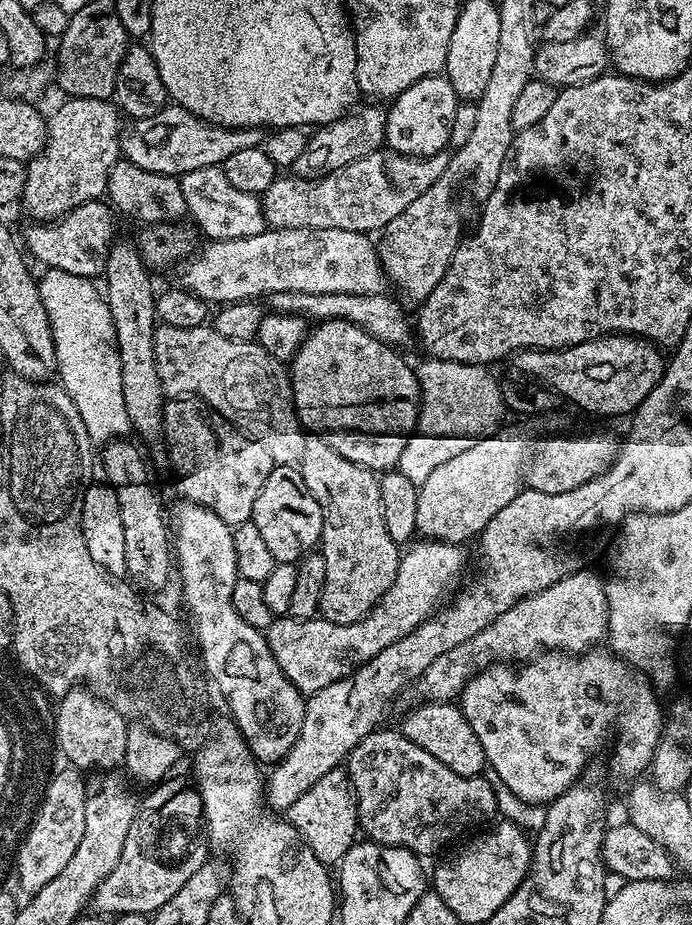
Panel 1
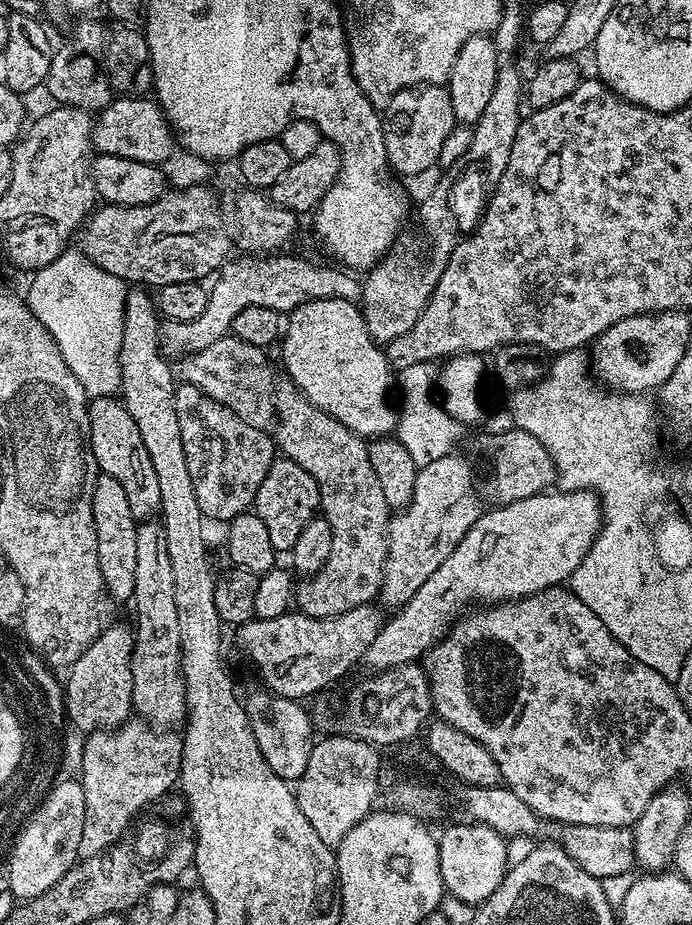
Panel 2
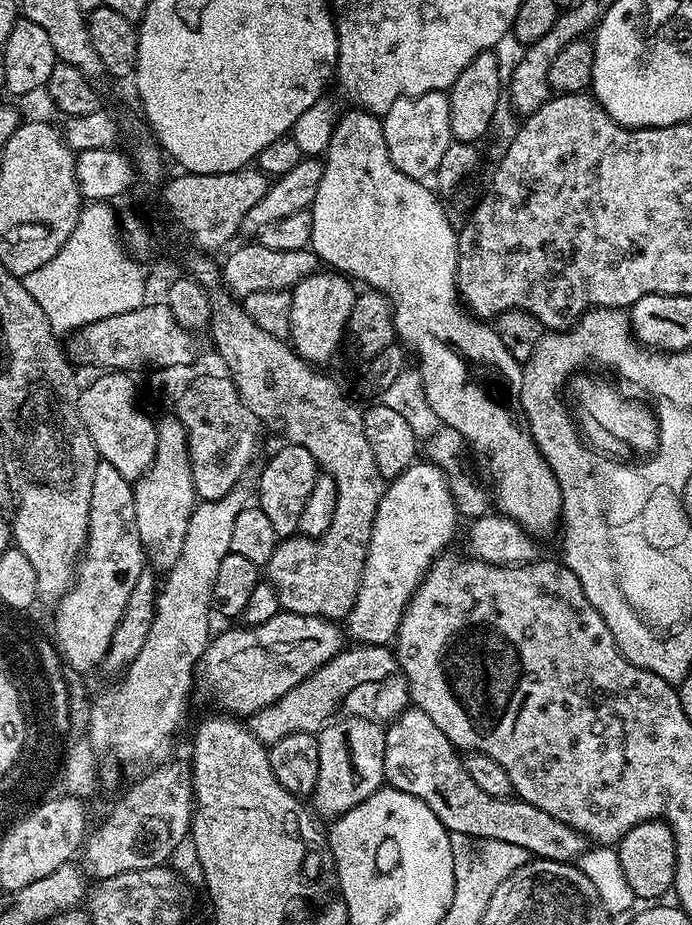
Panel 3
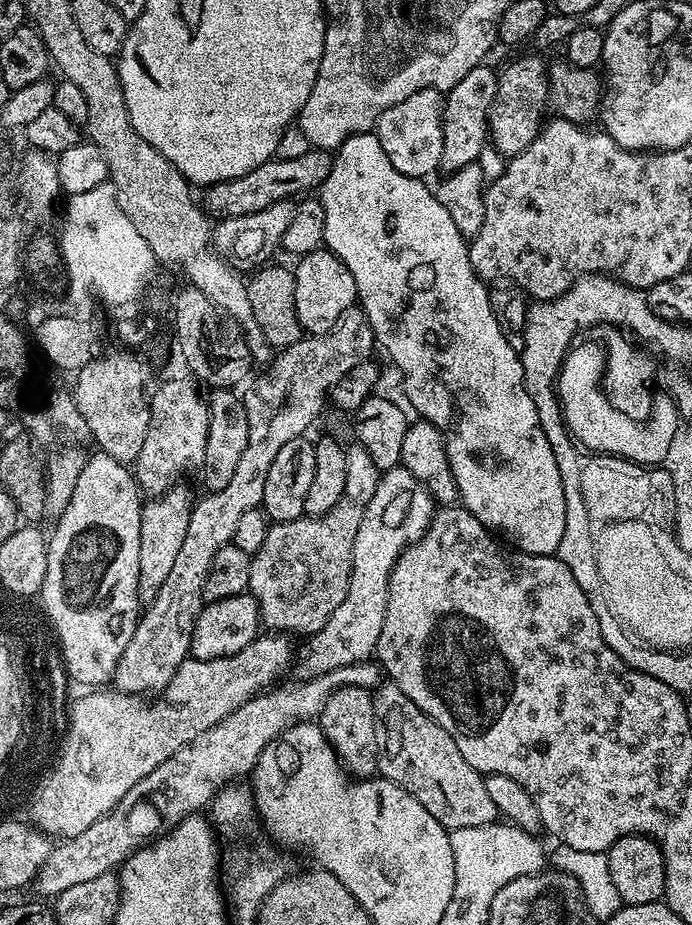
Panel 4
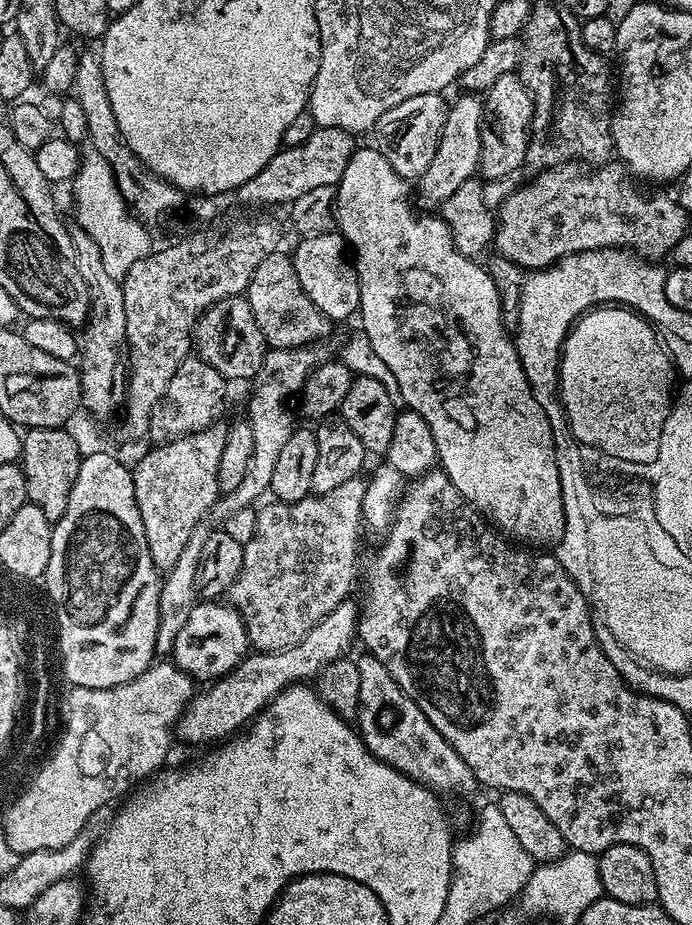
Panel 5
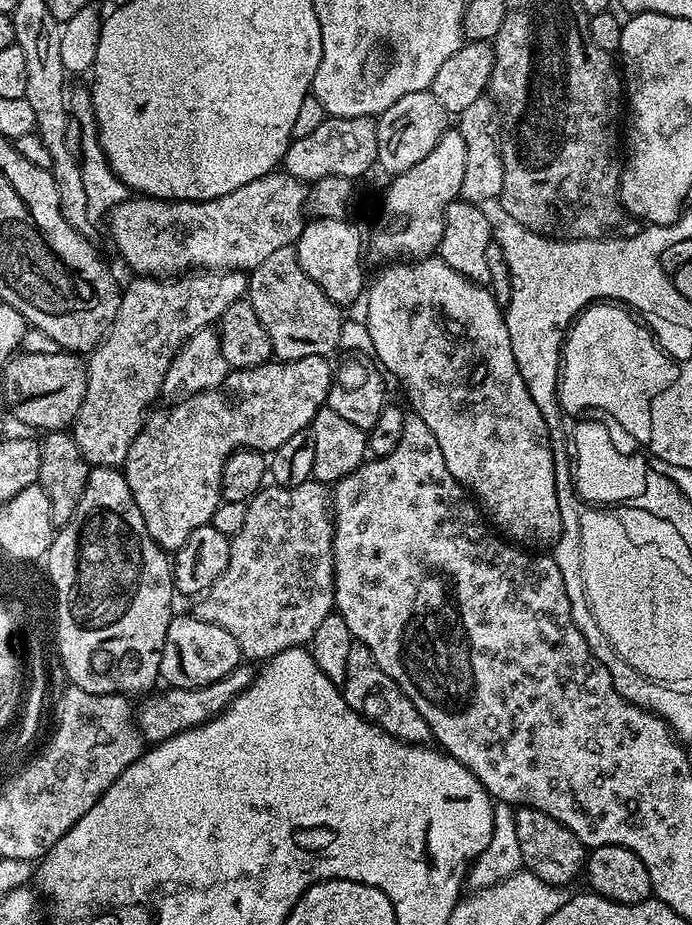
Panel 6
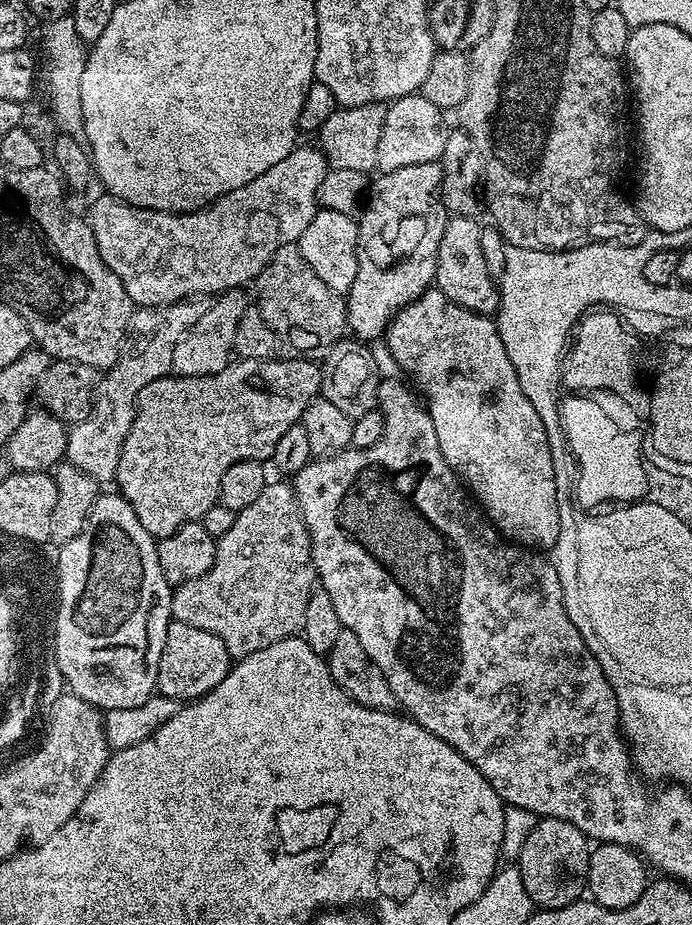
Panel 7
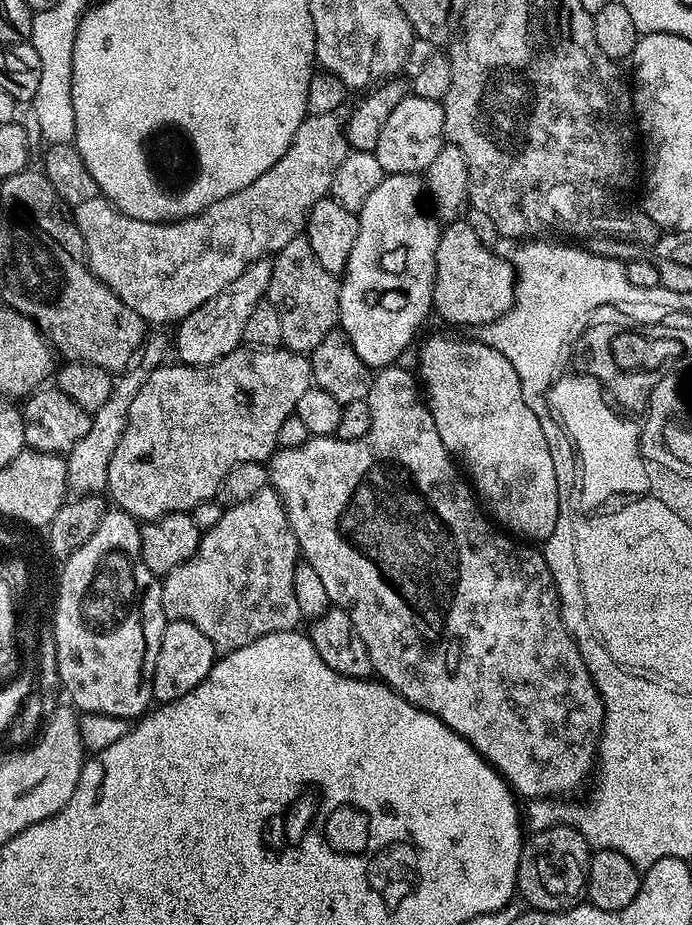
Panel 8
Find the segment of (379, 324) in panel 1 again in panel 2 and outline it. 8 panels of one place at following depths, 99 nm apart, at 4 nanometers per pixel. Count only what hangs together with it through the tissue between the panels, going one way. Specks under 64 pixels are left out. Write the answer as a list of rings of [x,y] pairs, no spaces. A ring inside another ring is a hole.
[[[244,254],[229,259],[215,277],[216,285],[208,288],[206,310],[193,320],[165,319],[160,325],[160,346],[169,357],[180,358],[189,352],[204,350],[223,336],[229,335],[234,318],[246,310],[246,306],[266,306],[281,314],[293,312],[311,300],[318,298],[342,298],[359,301],[362,287],[351,271],[340,266],[319,268],[300,256],[285,254]],[[176,356],[176,357],[175,357]]]

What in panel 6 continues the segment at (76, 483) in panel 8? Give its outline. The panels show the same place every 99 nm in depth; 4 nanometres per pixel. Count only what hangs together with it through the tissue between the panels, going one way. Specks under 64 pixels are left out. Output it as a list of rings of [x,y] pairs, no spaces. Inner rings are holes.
[[[193,270],[175,278],[141,276],[133,281],[129,288],[125,287],[121,291],[118,314],[104,341],[87,357],[86,398],[82,398],[76,420],[70,425],[82,458],[89,466],[97,468],[119,469],[123,465],[126,454],[130,454],[130,446],[134,446],[134,438],[138,438],[153,407],[152,399],[161,395],[160,387],[176,351],[194,334],[198,334],[198,330],[219,321],[220,315],[230,310],[234,302],[245,299],[248,291],[248,276],[240,270]]]

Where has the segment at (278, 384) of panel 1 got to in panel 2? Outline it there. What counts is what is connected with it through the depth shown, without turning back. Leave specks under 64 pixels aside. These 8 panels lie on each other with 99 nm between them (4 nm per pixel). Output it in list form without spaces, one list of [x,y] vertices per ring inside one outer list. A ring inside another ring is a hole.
[[[229,334],[204,350],[189,352],[179,361],[178,376],[183,383],[197,387],[222,406],[229,407],[244,422],[258,429],[271,429],[276,422],[277,385],[272,385],[269,353],[258,346],[250,346]]]

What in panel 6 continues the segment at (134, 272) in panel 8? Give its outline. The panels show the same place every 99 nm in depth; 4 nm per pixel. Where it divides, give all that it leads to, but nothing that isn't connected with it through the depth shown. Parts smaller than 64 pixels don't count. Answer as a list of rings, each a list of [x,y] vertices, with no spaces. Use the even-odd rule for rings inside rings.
[[[277,170],[254,182],[246,182],[246,186],[238,186],[234,194],[213,200],[153,200],[151,196],[137,195],[111,210],[108,228],[117,254],[136,271],[137,277],[175,278],[193,270],[251,270],[266,262],[274,250],[295,245],[306,223],[307,198],[305,181]]]

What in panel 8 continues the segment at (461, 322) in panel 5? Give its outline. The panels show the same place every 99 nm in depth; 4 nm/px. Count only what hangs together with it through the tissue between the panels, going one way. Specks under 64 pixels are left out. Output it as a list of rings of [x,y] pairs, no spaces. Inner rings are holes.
[[[432,336],[420,348],[420,372],[427,406],[432,411],[434,426],[438,426],[438,438],[442,438],[462,468],[464,463],[463,471],[474,485],[475,495],[494,517],[495,523],[524,542],[548,540],[550,534],[554,534],[554,526],[558,526],[560,505],[552,445],[546,442],[542,422],[538,422],[534,410],[530,410],[526,398],[522,398],[522,386],[514,366],[510,366],[506,357],[494,350],[491,344],[479,339],[455,340],[452,336]]]

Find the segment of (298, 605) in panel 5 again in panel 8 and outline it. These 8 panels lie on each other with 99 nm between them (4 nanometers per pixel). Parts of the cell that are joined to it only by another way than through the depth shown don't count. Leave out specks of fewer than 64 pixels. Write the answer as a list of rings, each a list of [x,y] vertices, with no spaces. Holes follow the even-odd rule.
[[[270,486],[258,490],[258,494],[254,494],[254,498],[250,498],[241,504],[225,507],[222,518],[218,520],[217,525],[201,535],[198,550],[194,552],[192,557],[182,566],[176,566],[174,570],[170,570],[168,575],[163,577],[160,589],[162,590],[164,619],[165,621],[181,620],[182,622],[190,622],[190,626],[198,626],[198,630],[202,630],[202,634],[206,634],[206,638],[210,638],[210,642],[220,654],[242,650],[242,646],[250,646],[250,642],[258,642],[258,638],[262,638],[266,634],[291,632],[299,625],[296,623],[301,623],[302,620],[298,610],[298,601],[294,598],[294,572],[300,559],[300,547],[294,538],[294,530],[290,530],[290,522],[286,518],[286,510],[280,501],[280,495]]]

